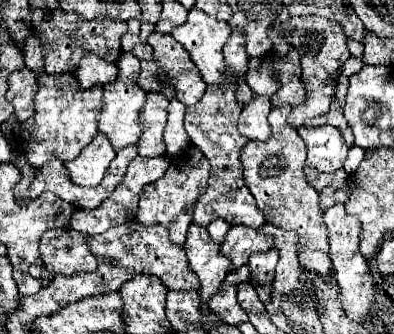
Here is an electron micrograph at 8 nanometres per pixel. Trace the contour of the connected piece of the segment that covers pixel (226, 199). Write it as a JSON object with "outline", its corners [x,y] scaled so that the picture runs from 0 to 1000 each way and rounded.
{"outline":[[[586,99],[581,123],[571,129],[571,195],[576,195],[581,243],[566,254],[525,254],[525,272],[510,290],[510,302],[475,320],[475,338],[470,338],[470,386],[485,410],[485,428],[500,434],[536,488],[530,554],[525,554],[525,572],[495,608],[490,668],[505,680],[525,680],[541,656],[561,650],[586,674],[657,680],[673,668],[673,650],[647,614],[647,590],[622,554],[617,494],[612,494],[612,452],[632,428],[632,416],[612,410],[602,392],[602,356],[617,314],[602,302],[596,272],[607,266],[607,249],[591,243],[591,231],[617,231],[627,219],[627,159],[622,159],[617,105]]]}

